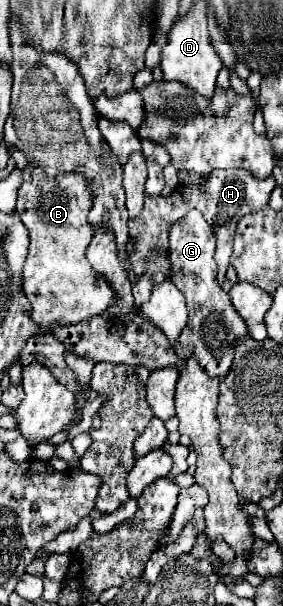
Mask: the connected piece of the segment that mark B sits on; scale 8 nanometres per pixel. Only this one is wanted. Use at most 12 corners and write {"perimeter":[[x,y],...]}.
{"perimeter":[[28,165],[16,211],[40,331],[120,301],[86,259],[84,173]]}

